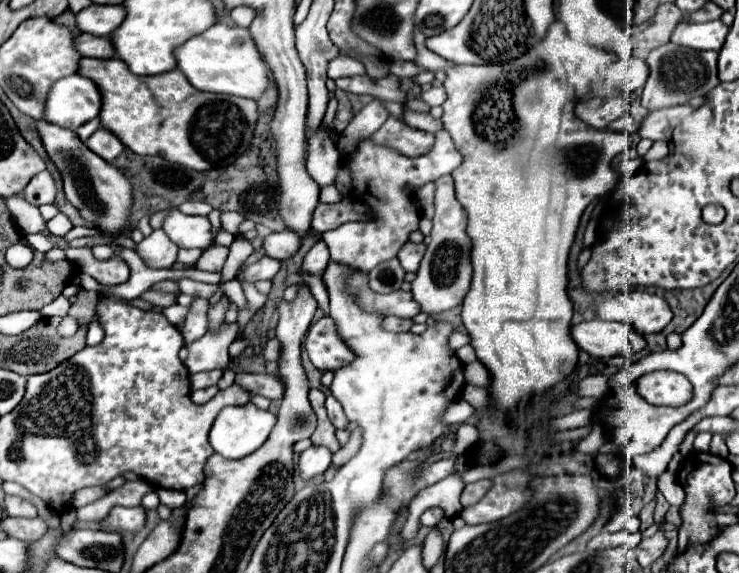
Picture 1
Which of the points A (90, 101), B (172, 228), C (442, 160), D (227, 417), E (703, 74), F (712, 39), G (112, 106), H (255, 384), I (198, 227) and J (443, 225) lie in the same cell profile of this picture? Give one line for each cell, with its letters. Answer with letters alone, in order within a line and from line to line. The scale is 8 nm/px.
A
B I
C
D
E
F
G
H
J

